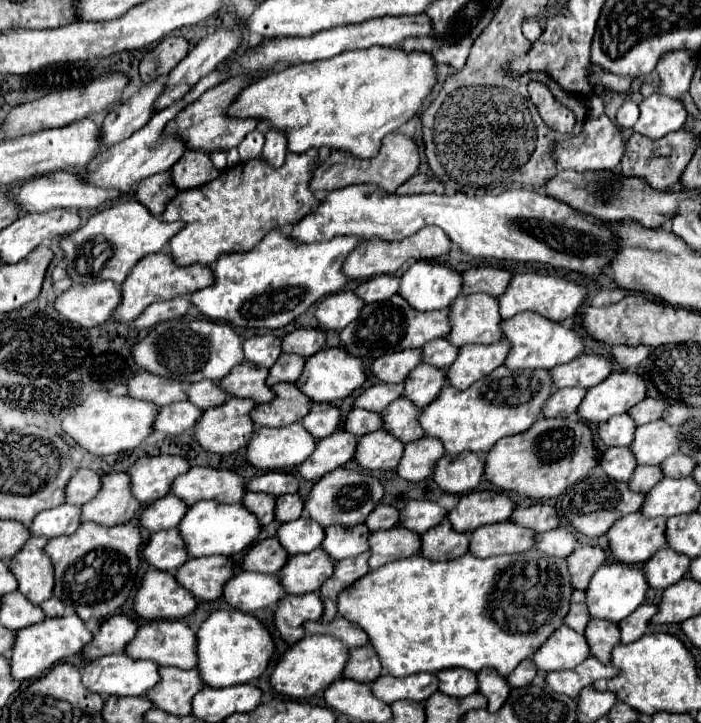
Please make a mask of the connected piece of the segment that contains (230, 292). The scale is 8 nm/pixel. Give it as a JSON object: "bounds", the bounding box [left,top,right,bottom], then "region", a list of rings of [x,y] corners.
{"bounds":[189,229,357,329],"region":[[[277,229],[269,231],[251,251],[223,253],[213,265],[213,285],[189,295],[191,305],[209,319],[225,319],[235,327],[279,329],[305,313],[315,301],[337,293],[347,285],[341,265],[357,237],[335,237],[323,243],[295,243]]]}

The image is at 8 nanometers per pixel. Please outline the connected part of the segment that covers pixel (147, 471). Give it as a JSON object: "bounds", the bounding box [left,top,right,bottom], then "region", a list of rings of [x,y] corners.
{"bounds":[129,455,189,505],"region":[[[159,455],[159,457],[143,457],[129,469],[133,495],[149,505],[155,499],[161,499],[171,493],[171,485],[177,475],[189,471],[189,461],[175,455]]]}

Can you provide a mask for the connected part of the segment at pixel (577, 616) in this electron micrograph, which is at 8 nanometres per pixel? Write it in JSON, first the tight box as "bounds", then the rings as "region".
{"bounds":[565,589,591,633],"region":[[[577,589],[571,597],[571,611],[565,619],[565,623],[575,629],[577,633],[585,633],[585,627],[587,623],[591,621],[591,615],[587,611],[587,603],[585,603],[585,591],[583,589]]]}

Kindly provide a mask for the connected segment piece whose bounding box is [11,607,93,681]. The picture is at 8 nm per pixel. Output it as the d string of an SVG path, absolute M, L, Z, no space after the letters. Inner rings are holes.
M66 607L61 617L47 617L41 623L35 623L31 627L17 631L17 643L15 643L13 655L11 655L11 673L17 681L39 677L39 675L43 675L43 671L51 669L57 661L79 655L83 651L83 647L87 643L91 643L91 639L93 639L93 635L91 635L91 631L87 631L83 619L79 619L79 615L75 615L73 607Z

